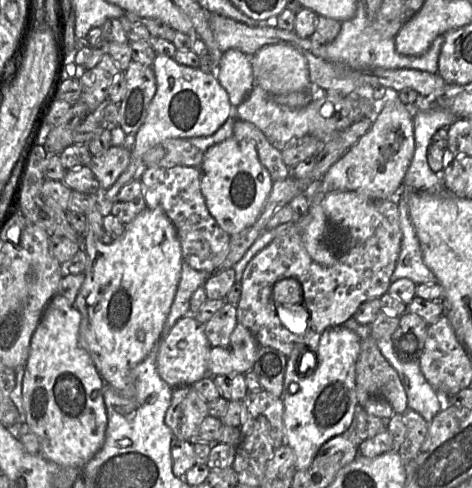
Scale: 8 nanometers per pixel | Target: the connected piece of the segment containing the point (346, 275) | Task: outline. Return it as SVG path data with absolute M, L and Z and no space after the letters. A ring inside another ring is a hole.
M336 190L327 193L321 200L321 205L329 223L346 232L349 241L347 251L339 256L333 266L322 266L310 257L298 225L292 224L285 234L277 236L248 262L242 275L241 296L236 306L238 323L252 333L259 346L272 347L286 356L291 352L301 351L300 355L305 358L309 354L312 362L316 362L320 337L327 328L344 325L349 318L354 317L363 302L380 298L388 292L402 238L397 198L374 199L367 193ZM284 278L294 278L300 282L303 290L301 304L283 305L273 300L273 286Z

